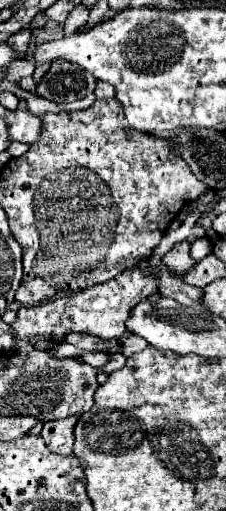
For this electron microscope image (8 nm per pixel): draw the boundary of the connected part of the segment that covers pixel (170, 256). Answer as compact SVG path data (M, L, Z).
M184 240L184 242L176 244L176 246L162 258L162 262L164 262L170 270L174 270L174 272L178 272L178 274L184 274L184 272L188 272L190 268L194 268L194 260L190 258L188 250L190 250L190 242Z

